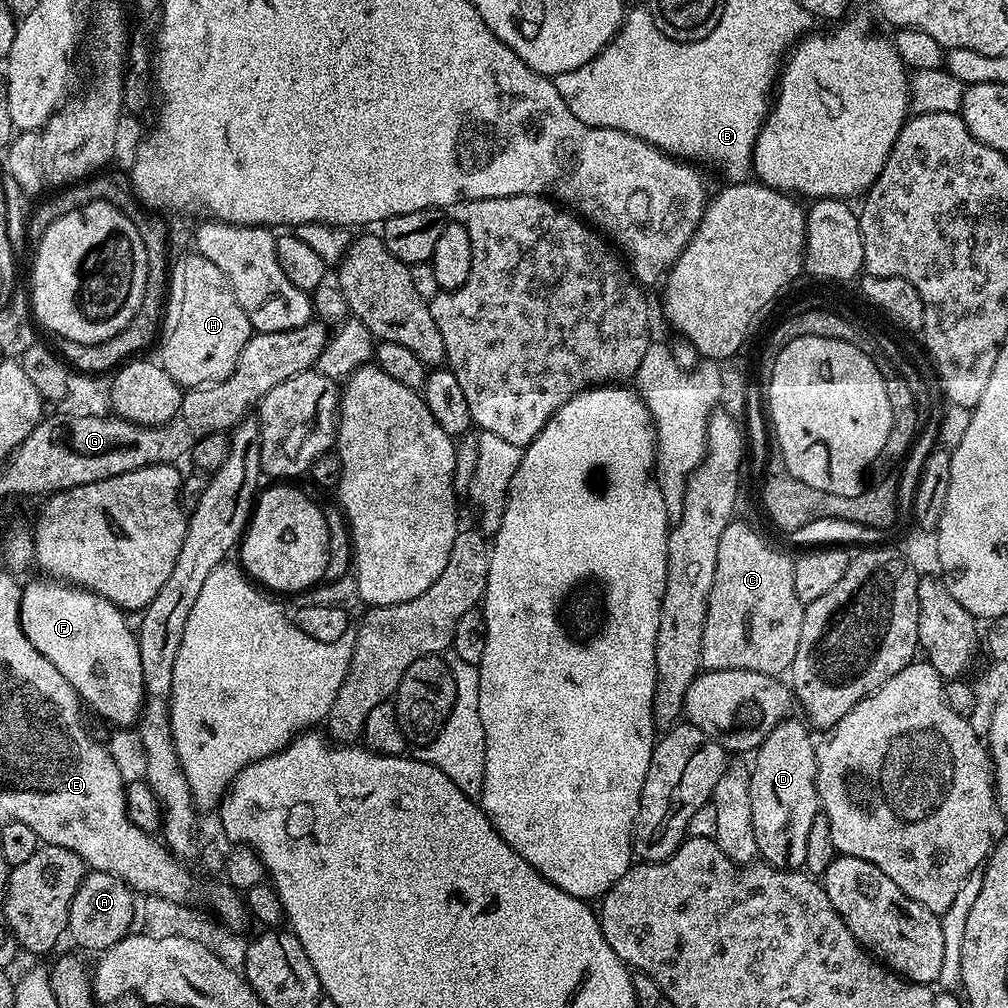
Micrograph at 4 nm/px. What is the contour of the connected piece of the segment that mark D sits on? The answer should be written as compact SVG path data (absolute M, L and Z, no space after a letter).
M785 718L755 749L756 765L750 768L750 811L754 813L754 838L758 838L758 853L763 863L774 868L800 870L804 868L806 841L810 826L821 811L820 796L816 792L816 749L813 733L803 719Z

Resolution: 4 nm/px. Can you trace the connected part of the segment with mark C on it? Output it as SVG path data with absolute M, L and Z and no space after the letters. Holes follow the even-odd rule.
M733 522L726 526L726 530L722 530L722 538L718 538L718 567L714 570L714 586L710 590L710 598L708 599L708 609L706 610L706 622L702 630L702 654L700 655L701 665L707 671L714 670L758 670L762 674L770 674L771 676L780 676L787 673L791 669L794 662L794 654L798 654L798 638L802 638L802 618L804 617L805 605L798 598L798 594L794 594L794 570L792 565L793 557L790 555L783 556L776 548L771 548L754 529L748 524L739 524ZM792 615L792 625L789 628L768 628L764 632L764 628L760 625L760 620L772 620L775 616Z

